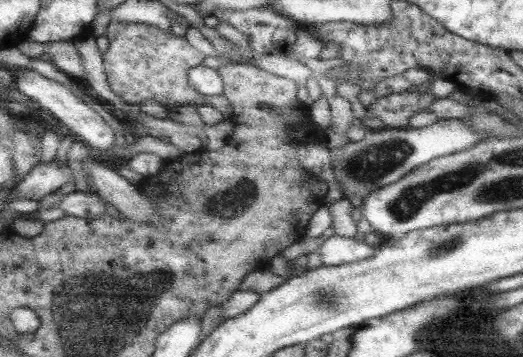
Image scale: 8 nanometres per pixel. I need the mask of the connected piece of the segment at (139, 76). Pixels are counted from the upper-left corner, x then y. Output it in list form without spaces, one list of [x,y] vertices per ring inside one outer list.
[[[111,21],[106,30],[110,47],[104,54],[111,87],[129,103],[153,99],[170,111],[190,103],[204,103],[206,96],[197,93],[186,78],[191,68],[201,65],[205,54],[193,49],[184,37],[175,37],[149,23]]]

